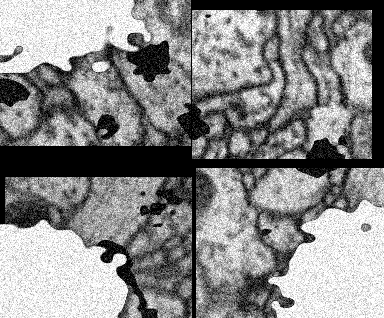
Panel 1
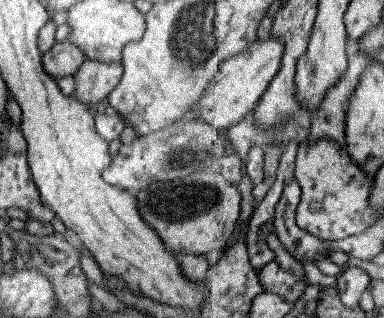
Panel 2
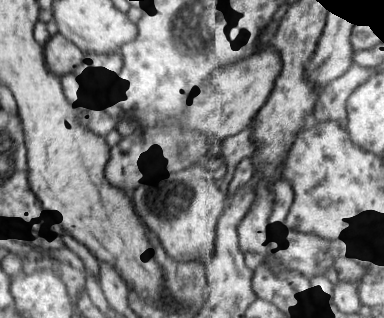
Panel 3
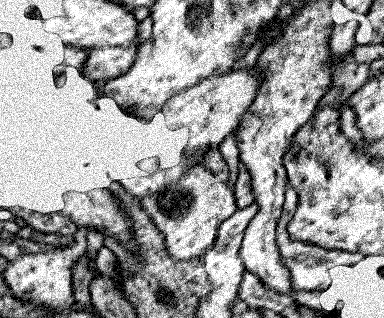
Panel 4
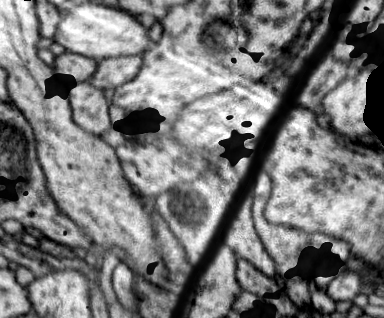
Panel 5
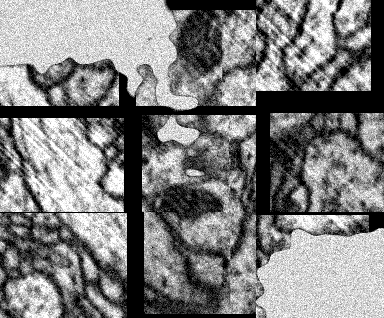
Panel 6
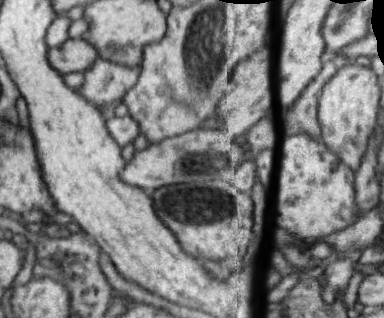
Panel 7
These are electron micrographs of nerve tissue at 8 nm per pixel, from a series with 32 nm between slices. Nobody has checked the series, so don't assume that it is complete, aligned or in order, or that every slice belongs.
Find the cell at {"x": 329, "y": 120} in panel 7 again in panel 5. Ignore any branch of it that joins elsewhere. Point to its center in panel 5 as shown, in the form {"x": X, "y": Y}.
{"x": 360, "y": 101}

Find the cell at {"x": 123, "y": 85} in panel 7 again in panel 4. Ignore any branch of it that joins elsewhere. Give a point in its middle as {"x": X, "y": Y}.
{"x": 108, "y": 64}

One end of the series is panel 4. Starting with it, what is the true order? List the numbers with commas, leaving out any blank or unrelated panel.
4, 5, 1, 3, 6, 2, 7

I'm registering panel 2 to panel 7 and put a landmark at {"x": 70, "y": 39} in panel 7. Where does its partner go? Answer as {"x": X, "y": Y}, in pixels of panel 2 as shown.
{"x": 59, "y": 43}

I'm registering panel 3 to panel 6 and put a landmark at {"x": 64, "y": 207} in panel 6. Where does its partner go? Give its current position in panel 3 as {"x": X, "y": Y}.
{"x": 64, "y": 201}

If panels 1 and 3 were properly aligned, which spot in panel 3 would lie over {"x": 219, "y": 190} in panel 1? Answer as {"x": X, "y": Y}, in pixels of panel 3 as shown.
{"x": 164, "y": 24}

